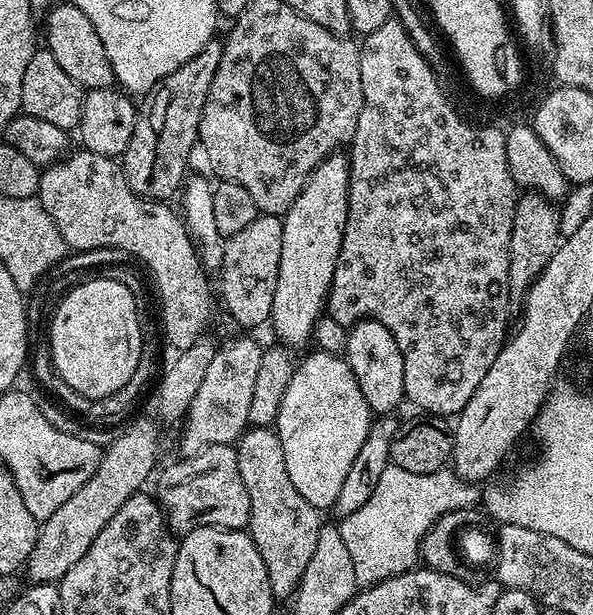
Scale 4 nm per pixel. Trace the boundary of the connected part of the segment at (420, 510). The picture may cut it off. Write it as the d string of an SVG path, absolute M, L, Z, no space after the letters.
M393 464L387 465L373 495L369 495L369 503L365 503L365 507L357 507L357 511L342 518L337 525L341 539L345 541L346 550L349 551L357 585L359 587L376 585L393 575L408 573L416 568L421 539L425 539L425 531L429 531L429 527L433 527L433 523L441 519L441 515L458 509L472 508L481 497L480 490L475 489L478 488L474 484L461 480L447 467L425 475L417 475L413 471L405 471Z

